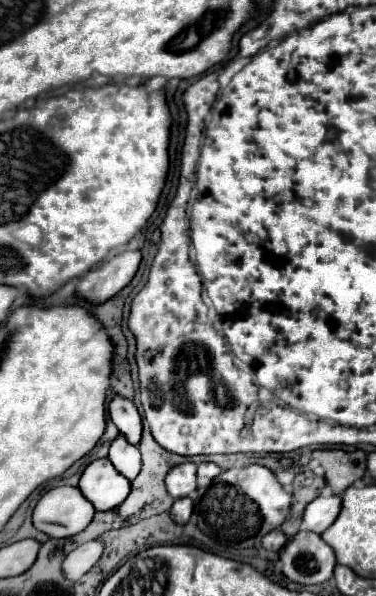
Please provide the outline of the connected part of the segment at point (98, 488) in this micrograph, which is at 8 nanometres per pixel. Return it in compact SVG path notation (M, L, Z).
M97 459L87 465L79 479L79 489L95 507L95 511L109 511L117 507L131 491L129 479L121 477L109 459Z

